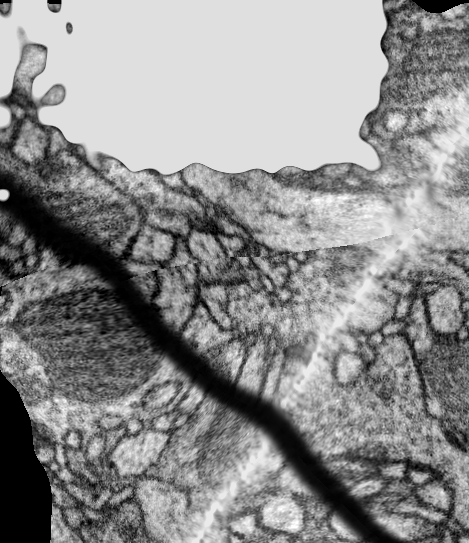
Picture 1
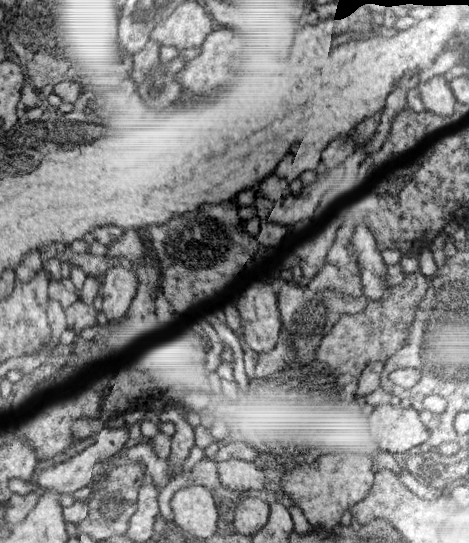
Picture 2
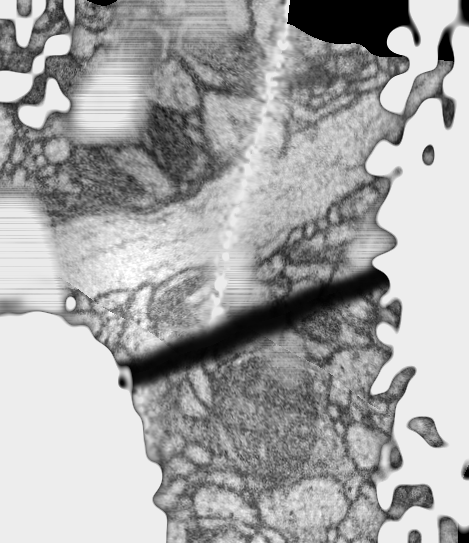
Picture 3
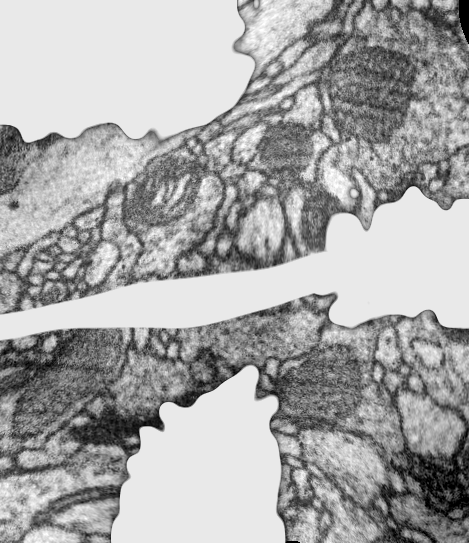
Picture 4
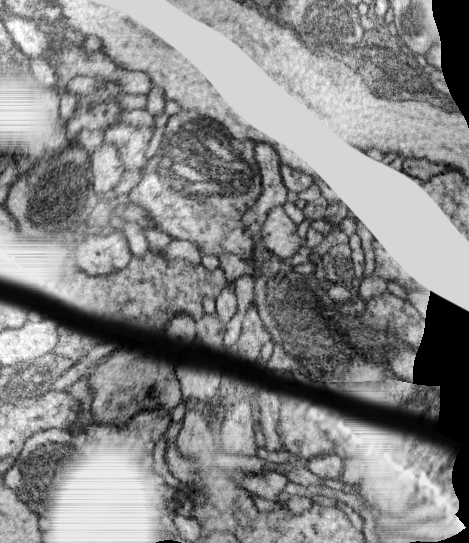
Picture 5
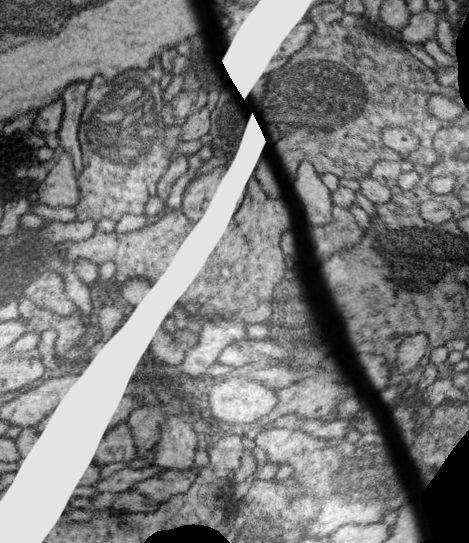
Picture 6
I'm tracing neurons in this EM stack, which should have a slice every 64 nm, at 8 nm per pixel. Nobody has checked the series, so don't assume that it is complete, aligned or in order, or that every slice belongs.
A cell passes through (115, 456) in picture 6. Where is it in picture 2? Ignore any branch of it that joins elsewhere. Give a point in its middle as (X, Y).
(113, 500)

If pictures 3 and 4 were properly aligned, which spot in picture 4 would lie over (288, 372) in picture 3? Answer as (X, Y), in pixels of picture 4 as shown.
(336, 357)

